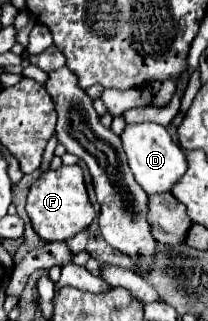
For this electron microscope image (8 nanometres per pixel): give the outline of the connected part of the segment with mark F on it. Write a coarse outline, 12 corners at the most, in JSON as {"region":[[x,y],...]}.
{"region":[[80,166],[44,172],[26,212],[44,240],[68,240],[96,212]]}

